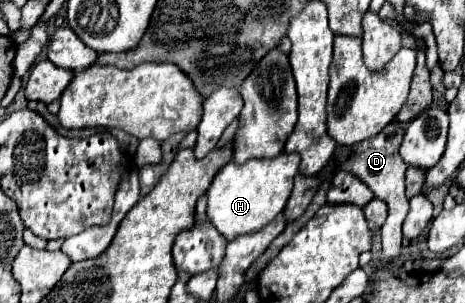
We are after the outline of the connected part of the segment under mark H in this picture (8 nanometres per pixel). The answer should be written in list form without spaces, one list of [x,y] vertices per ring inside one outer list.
[[[280,153],[274,159],[250,159],[246,165],[236,165],[230,161],[218,171],[208,189],[208,219],[228,241],[262,229],[284,209],[292,191],[292,179],[298,173],[298,165],[300,157],[296,153]]]

